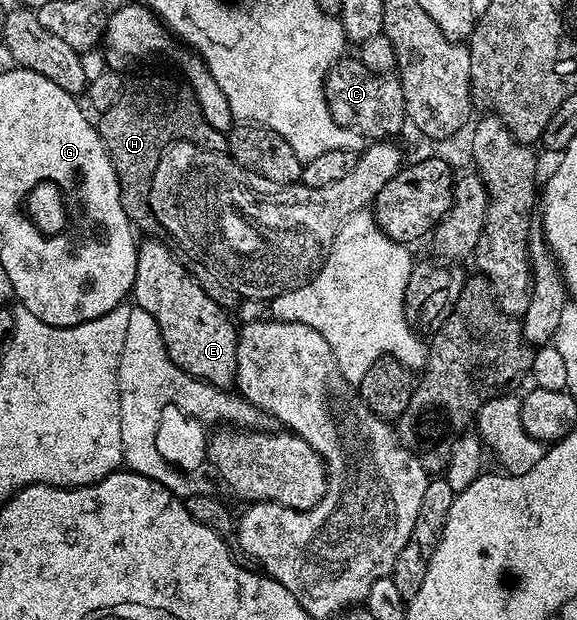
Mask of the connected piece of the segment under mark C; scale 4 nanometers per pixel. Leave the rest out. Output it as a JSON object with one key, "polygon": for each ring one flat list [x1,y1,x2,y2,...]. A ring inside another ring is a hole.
{"polygon":[[344,57,333,64,327,70,325,90,327,106,335,122,354,129,360,136,363,134,367,141,390,140,398,136,408,122,402,83,394,74,370,71,359,57]]}

